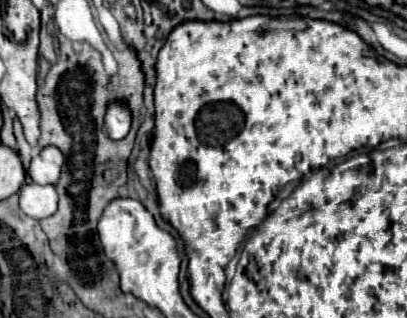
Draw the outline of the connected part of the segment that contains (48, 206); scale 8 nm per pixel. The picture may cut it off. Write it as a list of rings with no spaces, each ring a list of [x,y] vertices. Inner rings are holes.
[[[24,184],[20,190],[20,208],[36,220],[48,218],[58,210],[58,192],[54,186]]]

